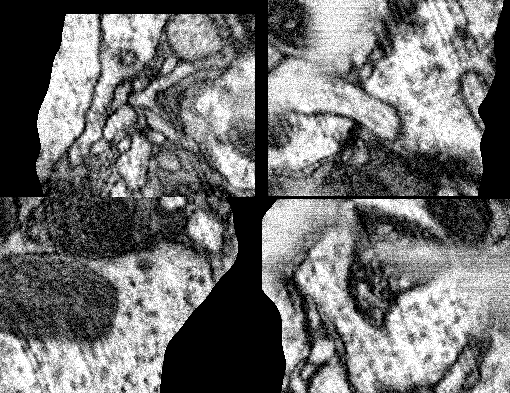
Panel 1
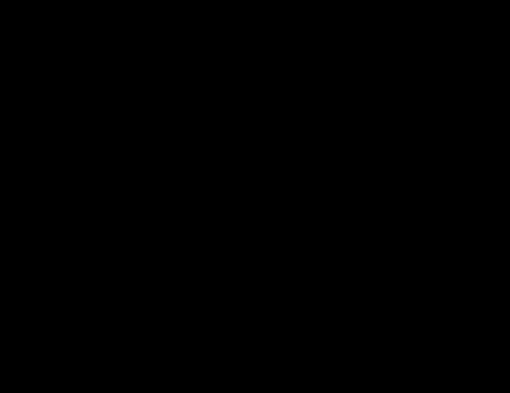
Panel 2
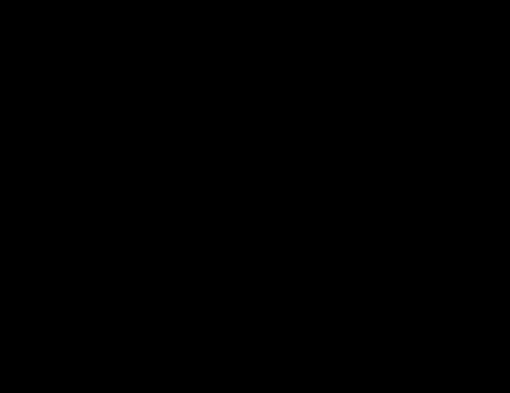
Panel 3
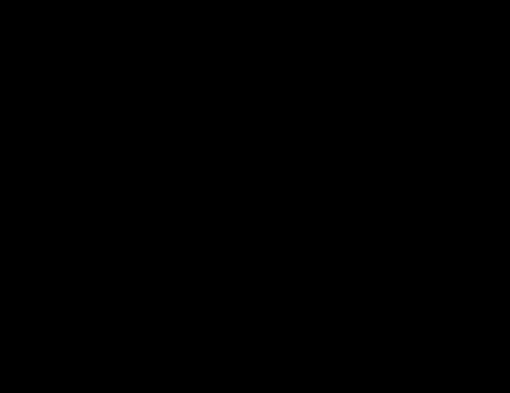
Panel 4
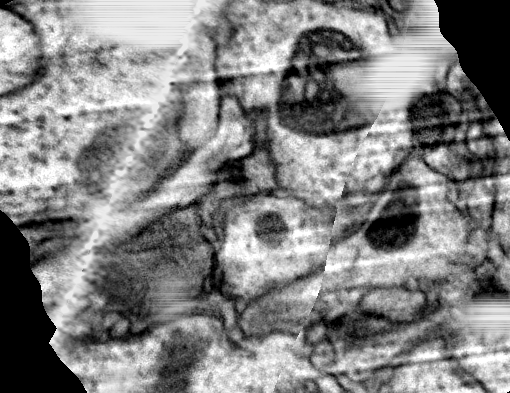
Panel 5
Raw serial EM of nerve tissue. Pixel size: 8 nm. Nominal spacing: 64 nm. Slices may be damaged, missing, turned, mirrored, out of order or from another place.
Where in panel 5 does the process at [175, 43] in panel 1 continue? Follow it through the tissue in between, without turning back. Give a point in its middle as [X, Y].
[396, 305]

